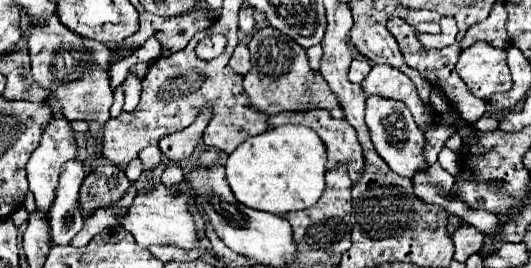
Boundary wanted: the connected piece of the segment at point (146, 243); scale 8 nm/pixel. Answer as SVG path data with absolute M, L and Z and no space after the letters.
M182 181L178 187L164 187L156 185L150 191L136 195L130 209L124 217L120 217L120 227L132 233L136 243L142 249L148 249L150 245L178 245L182 249L194 249L198 245L198 235L194 231L194 219L188 213L186 199L190 199L192 191L188 189L188 183Z

